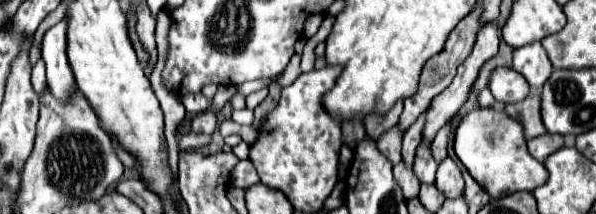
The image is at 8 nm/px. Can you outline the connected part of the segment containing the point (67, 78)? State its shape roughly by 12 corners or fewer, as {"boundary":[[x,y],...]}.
{"boundary":[[67,18],[43,36],[51,92],[67,100],[75,78],[67,60]]}

